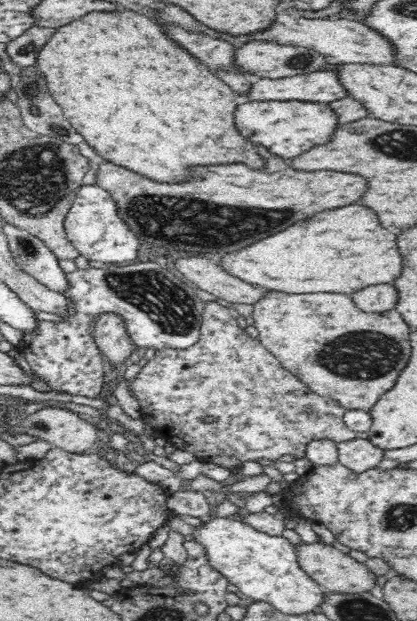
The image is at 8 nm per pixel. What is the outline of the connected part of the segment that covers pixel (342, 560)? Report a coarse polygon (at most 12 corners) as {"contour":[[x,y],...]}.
{"contour":[[302,541],[299,568],[322,590],[377,591],[375,575],[335,546]]}

